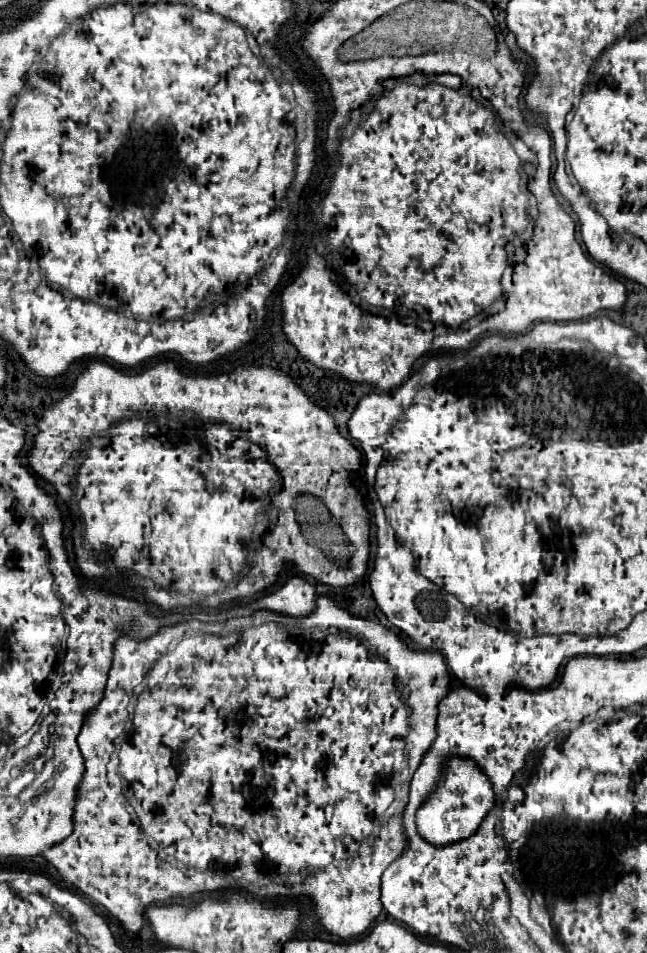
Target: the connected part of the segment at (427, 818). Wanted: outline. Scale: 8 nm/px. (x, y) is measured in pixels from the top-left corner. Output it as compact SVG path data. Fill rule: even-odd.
M451 758L445 778L437 784L435 792L431 792L429 800L417 810L417 830L419 834L435 844L435 846L447 846L453 842L459 842L463 838L469 838L475 834L487 812L495 804L495 794L491 792L491 782L483 778L479 768L475 768L469 760Z

